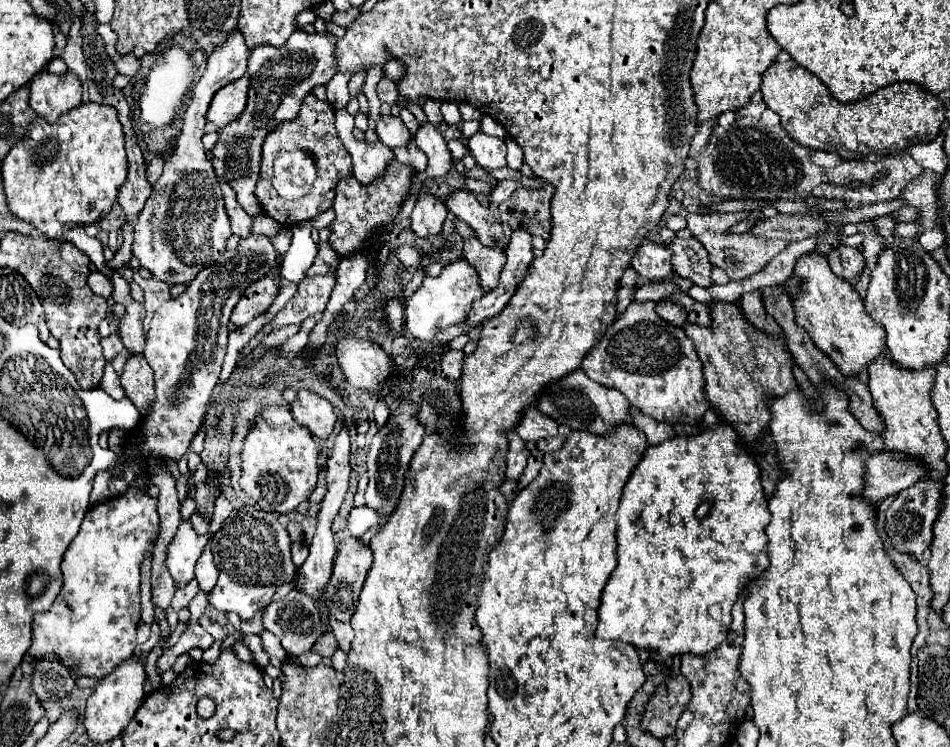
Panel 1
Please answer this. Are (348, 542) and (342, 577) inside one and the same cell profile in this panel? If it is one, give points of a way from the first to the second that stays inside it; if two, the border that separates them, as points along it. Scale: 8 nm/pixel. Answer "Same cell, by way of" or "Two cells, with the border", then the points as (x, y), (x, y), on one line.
Same cell, by way of (351, 560)

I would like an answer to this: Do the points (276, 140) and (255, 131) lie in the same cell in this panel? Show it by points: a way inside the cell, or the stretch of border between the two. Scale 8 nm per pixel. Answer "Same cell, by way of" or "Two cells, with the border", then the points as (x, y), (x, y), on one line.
Two cells, with the border (254, 190), (259, 180), (262, 146), (265, 137), (282, 122), (295, 120), (300, 111), (301, 103), (303, 103), (307, 95)

